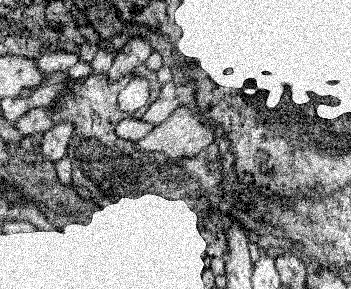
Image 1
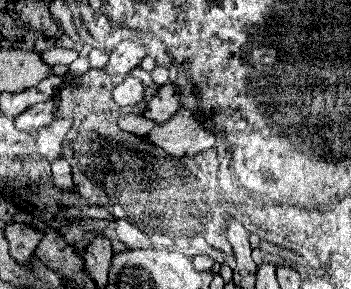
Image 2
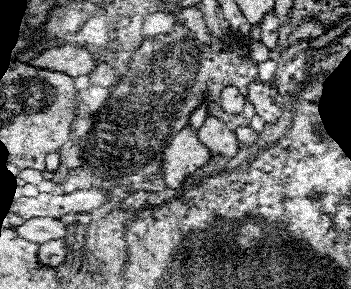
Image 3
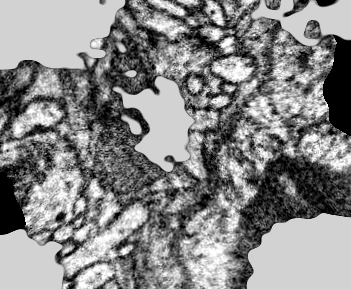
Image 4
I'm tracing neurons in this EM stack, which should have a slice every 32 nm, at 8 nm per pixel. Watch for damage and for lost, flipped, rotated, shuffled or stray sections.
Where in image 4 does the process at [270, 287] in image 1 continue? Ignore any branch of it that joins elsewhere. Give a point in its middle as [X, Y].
[88, 281]

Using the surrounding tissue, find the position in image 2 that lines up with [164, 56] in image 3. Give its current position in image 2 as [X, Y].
[89, 170]

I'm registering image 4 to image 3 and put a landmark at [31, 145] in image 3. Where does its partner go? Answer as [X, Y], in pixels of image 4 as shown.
[55, 207]

